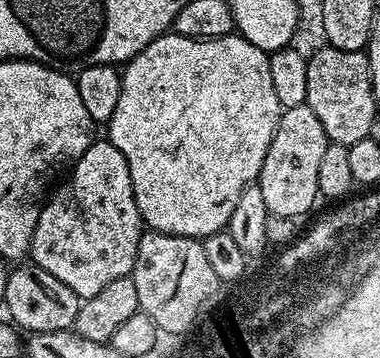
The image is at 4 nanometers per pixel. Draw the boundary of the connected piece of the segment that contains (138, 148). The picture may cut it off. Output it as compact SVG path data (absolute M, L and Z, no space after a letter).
M172 31L161 34L160 37L156 37L151 43L147 43L147 47L143 47L143 51L139 51L139 55L135 55L124 66L121 73L121 90L119 91L119 104L115 106L115 115L111 115L111 119L107 123L107 140L117 148L123 155L123 159L127 159L127 167L131 171L131 187L135 191L135 203L139 207L139 215L142 222L154 233L166 233L167 235L179 235L180 237L195 237L198 239L204 239L222 232L228 226L231 219L231 211L235 211L235 203L239 203L239 195L243 195L243 191L249 185L254 184L261 176L261 168L263 167L263 159L267 159L267 151L271 147L271 139L275 135L277 130L277 124L282 115L281 104L279 98L275 96L275 87L271 83L271 67L269 66L269 54L264 53L259 47L255 47L255 43L249 41L248 36L230 35L228 37L220 37L219 39L191 39L190 37L184 37L178 33Z

